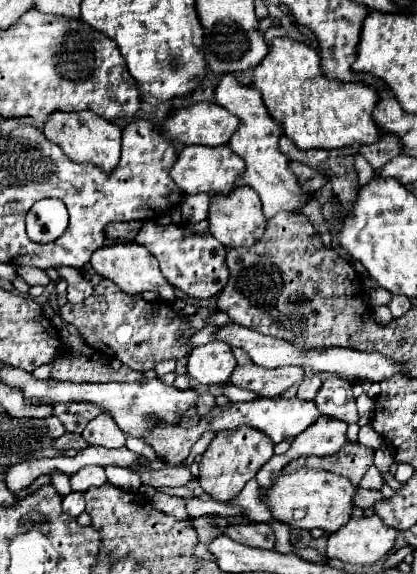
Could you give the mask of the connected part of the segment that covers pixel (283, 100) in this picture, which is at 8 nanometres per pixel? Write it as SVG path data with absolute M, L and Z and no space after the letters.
M275 38L269 54L255 68L251 86L263 94L269 114L283 124L287 138L301 150L373 144L379 138L379 130L371 118L377 104L377 90L365 84L341 84L325 78L319 70L319 54L303 42Z

